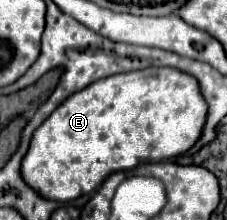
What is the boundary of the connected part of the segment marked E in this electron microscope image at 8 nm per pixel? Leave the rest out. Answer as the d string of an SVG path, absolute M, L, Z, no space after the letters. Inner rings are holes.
M152 67L100 79L70 95L34 131L22 163L24 181L40 197L58 203L90 195L116 171L188 151L200 137L206 111L196 79L178 69Z

